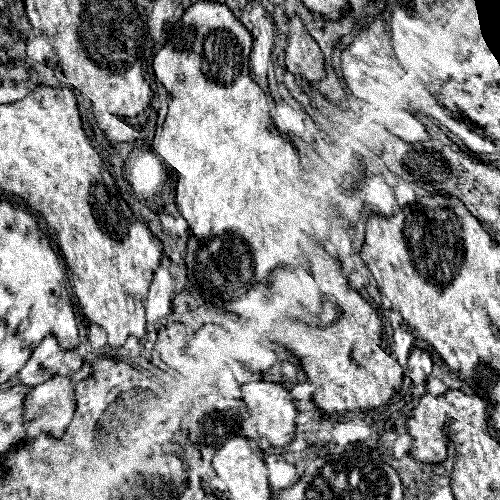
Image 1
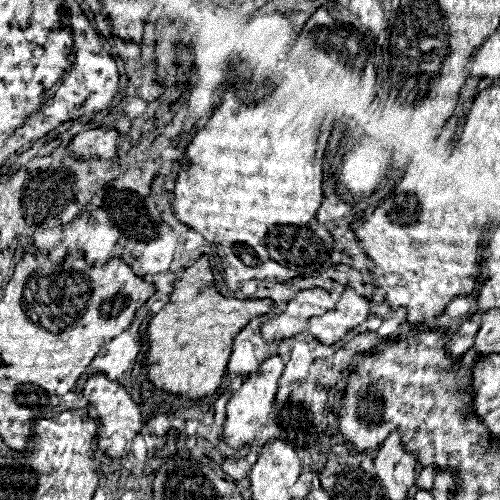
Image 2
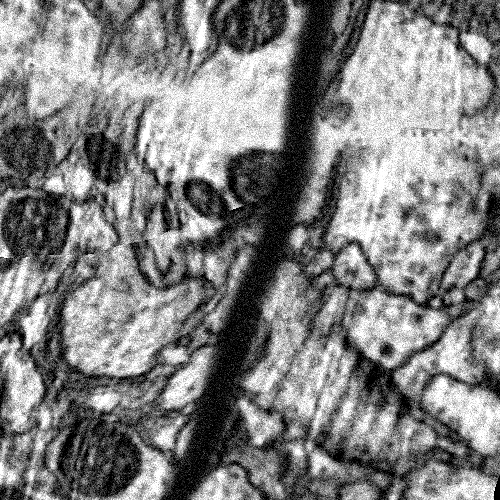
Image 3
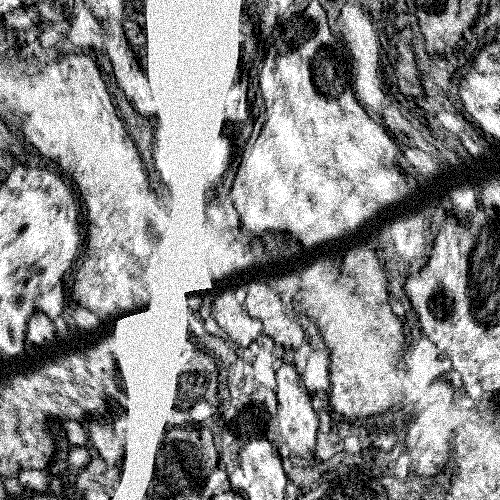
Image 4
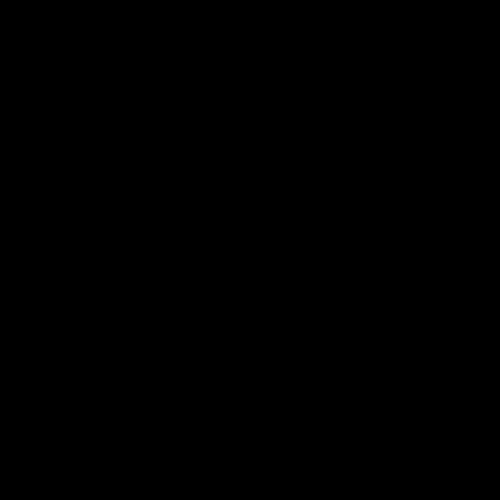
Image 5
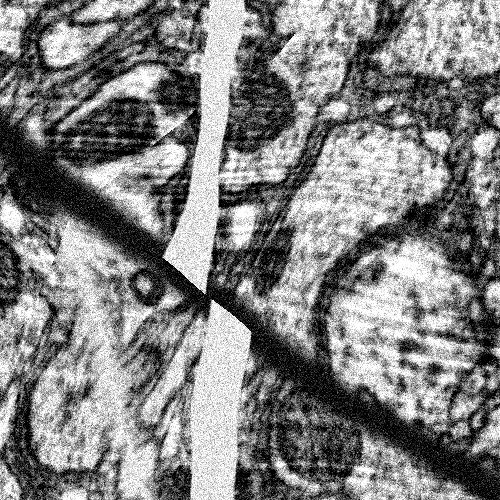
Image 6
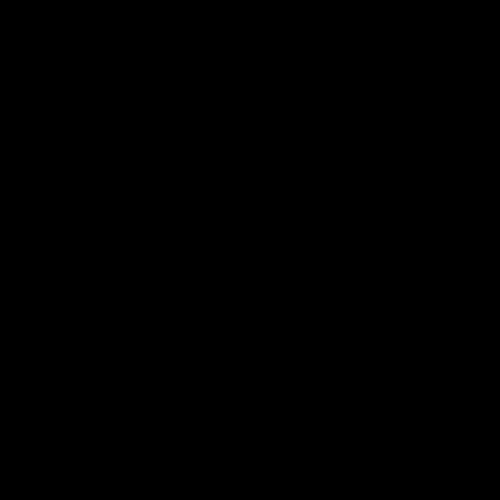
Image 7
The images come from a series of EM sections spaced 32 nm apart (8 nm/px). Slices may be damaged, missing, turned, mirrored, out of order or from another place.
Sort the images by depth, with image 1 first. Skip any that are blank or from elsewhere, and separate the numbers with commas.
1, 6, 3, 4, 2

